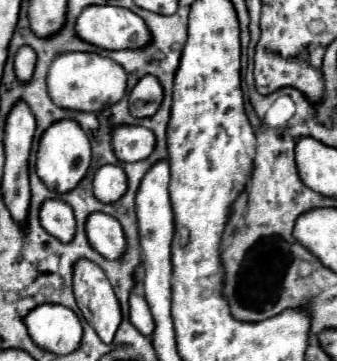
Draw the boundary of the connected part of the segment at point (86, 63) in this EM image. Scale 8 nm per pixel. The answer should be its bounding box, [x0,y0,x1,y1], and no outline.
[47,53,127,111]

